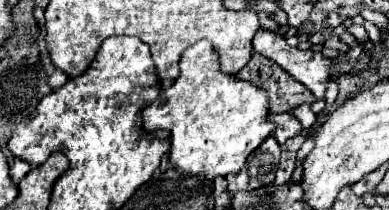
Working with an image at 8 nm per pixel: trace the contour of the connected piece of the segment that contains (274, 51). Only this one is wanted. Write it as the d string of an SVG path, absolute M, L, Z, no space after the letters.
M260 29L260 31L256 33L252 45L254 45L254 51L256 51L256 53L260 53L260 55L264 55L266 59L274 61L274 63L280 65L288 75L292 75L296 81L300 81L302 85L306 85L306 87L312 91L312 95L314 95L316 99L322 99L322 97L324 97L326 83L328 83L328 79L332 79L332 75L334 75L336 71L334 71L334 67L332 67L332 61L330 61L330 59L324 59L322 53L314 53L312 49L302 51L302 49L298 49L298 47L288 47L286 41L284 41L284 37L282 37L280 33L276 33L276 31L270 31L270 29Z

